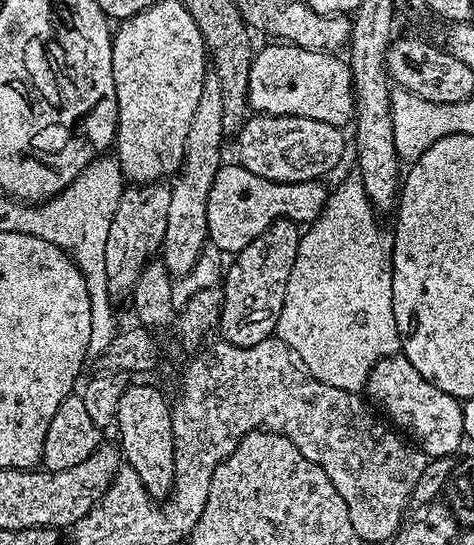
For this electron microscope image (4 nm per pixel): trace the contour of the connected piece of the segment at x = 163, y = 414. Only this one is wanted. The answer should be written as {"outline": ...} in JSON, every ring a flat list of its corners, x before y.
{"outline":[[131,383,130,387,124,390,120,398,116,429,118,436,122,439,120,452,125,463,140,478,144,490,152,499,159,502,165,501,170,493,174,491,174,431,172,430,172,404,158,388,150,384]]}

